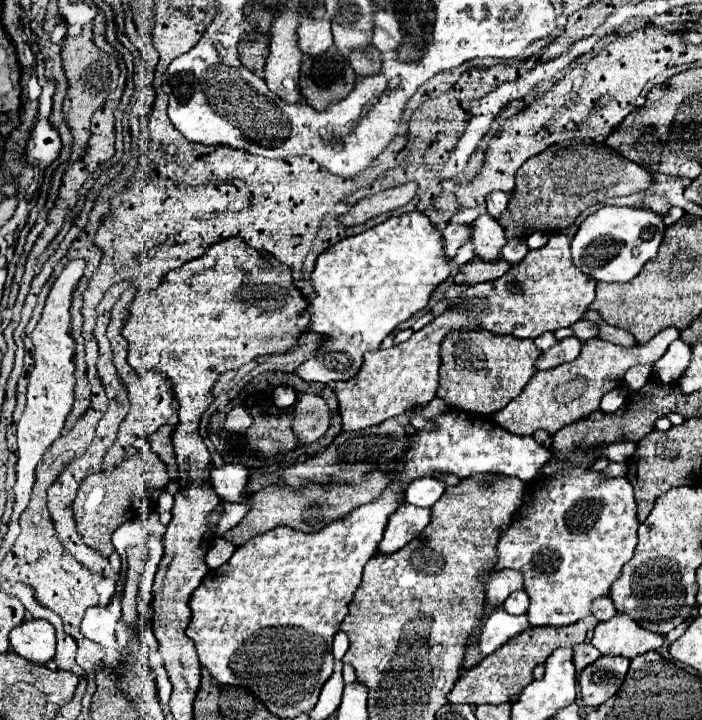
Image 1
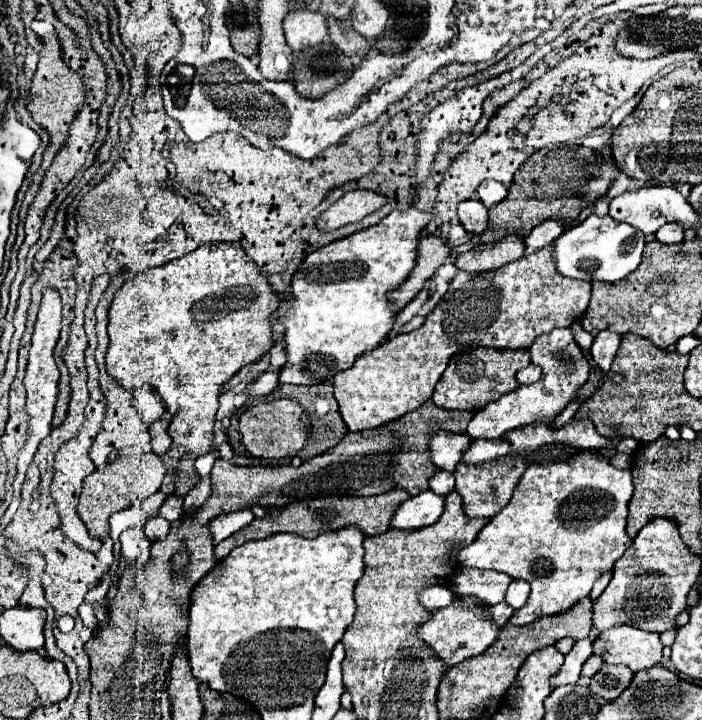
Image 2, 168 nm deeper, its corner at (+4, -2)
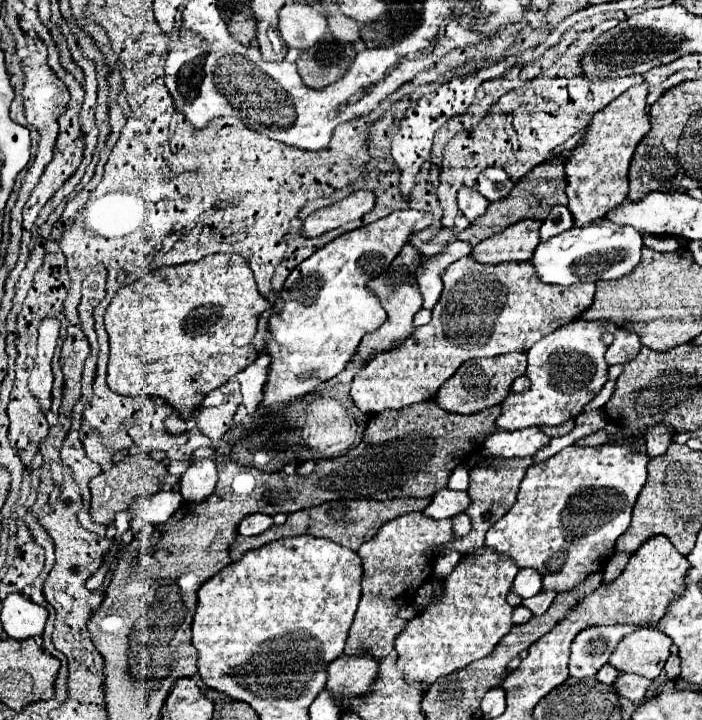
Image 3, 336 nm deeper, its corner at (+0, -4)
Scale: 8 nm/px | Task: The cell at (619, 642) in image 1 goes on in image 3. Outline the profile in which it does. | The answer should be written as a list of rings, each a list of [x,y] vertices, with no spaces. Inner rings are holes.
[[[640,628],[618,644],[616,652],[610,658],[610,664],[620,672],[640,674],[644,678],[658,678],[664,670],[664,664],[670,656],[672,640],[654,630],[654,628]]]

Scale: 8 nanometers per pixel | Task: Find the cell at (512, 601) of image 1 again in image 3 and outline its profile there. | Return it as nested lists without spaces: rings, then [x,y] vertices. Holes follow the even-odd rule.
[[[520,570],[514,578],[514,588],[512,588],[516,594],[520,594],[520,598],[530,598],[530,596],[536,596],[540,590],[542,590],[542,578],[536,570]]]

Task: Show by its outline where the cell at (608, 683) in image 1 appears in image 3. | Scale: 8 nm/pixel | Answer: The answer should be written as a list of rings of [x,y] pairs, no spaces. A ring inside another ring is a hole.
[[[620,674],[618,680],[614,682],[614,690],[632,702],[640,702],[650,686],[652,680],[638,674]]]

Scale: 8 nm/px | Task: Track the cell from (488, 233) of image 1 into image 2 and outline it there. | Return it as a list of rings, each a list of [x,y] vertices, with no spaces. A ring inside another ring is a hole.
[[[476,198],[464,200],[458,206],[458,218],[464,224],[464,230],[472,236],[480,236],[488,230],[488,210]]]

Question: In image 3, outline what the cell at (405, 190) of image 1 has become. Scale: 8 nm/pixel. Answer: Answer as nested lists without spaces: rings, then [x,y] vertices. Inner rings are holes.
[[[358,190],[346,196],[344,200],[338,200],[326,208],[320,208],[312,212],[302,226],[304,238],[316,238],[328,230],[334,230],[342,224],[348,224],[352,220],[362,218],[374,208],[374,194],[368,190]]]

